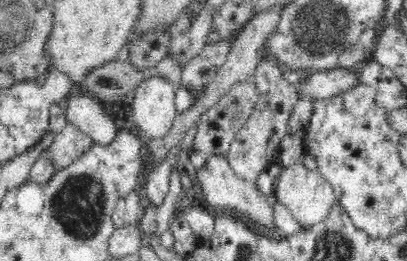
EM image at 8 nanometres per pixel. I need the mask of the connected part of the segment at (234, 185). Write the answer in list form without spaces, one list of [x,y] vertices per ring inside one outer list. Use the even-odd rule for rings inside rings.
[[[215,156],[206,158],[205,166],[197,170],[197,179],[201,184],[208,208],[220,208],[227,212],[236,212],[243,218],[253,220],[257,226],[267,230],[270,236],[278,237],[275,216],[273,215],[273,201],[271,196],[265,196],[259,192],[257,184],[253,181],[245,181],[233,173],[228,158]]]

